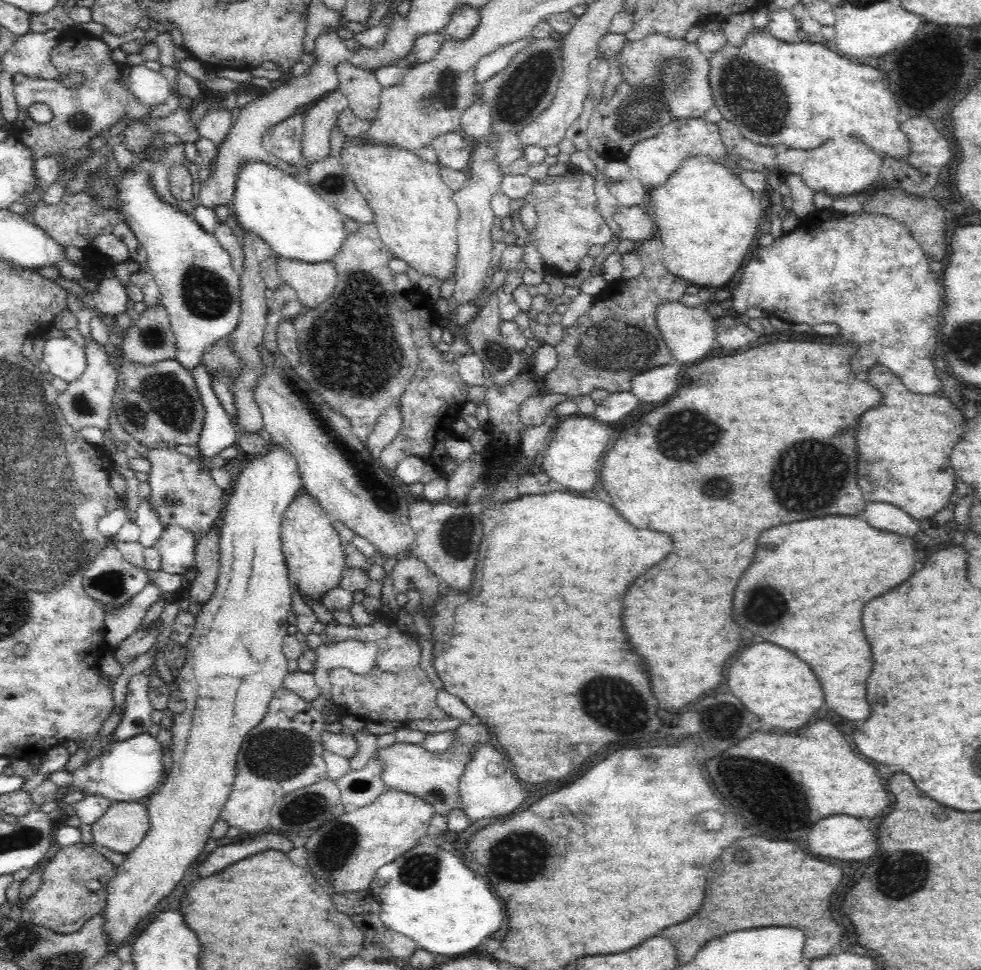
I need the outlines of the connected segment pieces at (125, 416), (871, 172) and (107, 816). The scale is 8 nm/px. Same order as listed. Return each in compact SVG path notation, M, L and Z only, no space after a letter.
M178 359L156 362L152 366L122 365L124 398L116 410L120 428L146 450L176 450L178 446L198 446L206 410L191 372Z
M836 135L820 148L807 151L808 158L800 171L801 179L812 192L824 193L835 199L856 195L861 196L872 184L881 177L883 159L874 154L865 144L852 138Z
M139 802L112 803L92 826L96 843L127 855L138 846L149 827L147 808Z

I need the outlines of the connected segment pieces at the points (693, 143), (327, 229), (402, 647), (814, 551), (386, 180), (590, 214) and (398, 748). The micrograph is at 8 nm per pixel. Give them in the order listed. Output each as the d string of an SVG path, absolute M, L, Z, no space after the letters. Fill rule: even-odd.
M704 118L673 119L665 124L654 138L647 138L637 142L625 162L630 167L630 172L642 183L647 191L656 190L666 184L680 167L691 158L706 155L712 162L727 168L732 174L744 174L740 164L740 156L728 150L722 142L717 123L706 121Z
M254 162L240 172L231 210L236 213L241 226L250 227L260 233L282 259L292 259L312 265L333 263L348 236L344 224L345 217L324 202L307 182L292 178L289 174L267 164Z
M380 619L369 626L357 625L356 628L346 628L339 624L327 624L320 634L322 645L331 645L346 640L358 642L374 642L377 653L373 667L368 674L356 674L348 668L333 668L329 670L328 680L334 702L345 714L354 715L368 723L400 722L404 725L410 720L441 719L447 715L437 706L438 690L420 667L420 647L414 637L398 629L395 623L383 624Z
M830 516L830 518L810 518L810 520L800 520L800 522L792 522L792 524L782 524L782 526L772 526L768 528L758 542L758 552L754 562L750 564L750 568L744 572L744 576L740 578L738 586L736 586L736 594L734 594L734 618L736 622L740 622L742 628L748 628L756 634L760 634L766 642L778 644L790 652L794 652L798 658L802 658L804 662L808 662L808 666L812 666L812 670L816 672L816 676L820 678L824 692L826 692L826 700L830 702L830 708L834 712L838 712L840 716L844 716L846 720L868 720L870 716L870 704L866 700L866 682L872 674L872 648L864 636L862 630L862 608L880 596L886 596L888 592L896 590L900 584L904 584L908 578L912 578L914 574L914 564L916 564L916 550L914 550L914 542L906 536L898 536L886 530L876 530L870 524L866 524L864 520L858 518L848 518L848 516Z
M347 139L342 150L342 160L356 188L362 193L369 207L374 211L375 225L384 243L394 259L413 268L424 278L437 278L438 284L454 281L459 254L458 230L460 209L453 201L455 193L442 181L439 166L427 163L415 153L385 146L359 146L356 141Z
M584 170L566 171L563 176L547 175L542 180L534 180L530 190L522 198L511 200L509 216L512 220L512 234L517 237L524 235L527 244L537 248L544 268L554 268L560 272L573 274L590 246L604 246L612 240L614 232L605 223L597 207L594 181L594 176ZM524 201L534 203L540 213L540 224L532 234L525 234L521 230L518 218L517 208Z
M461 723L449 732L454 738L450 740L448 748L440 752L428 751L422 745L398 742L386 750L376 750L385 761L384 774L382 774L385 784L419 795L434 806L435 814L442 816L447 816L452 810L462 805L463 795L460 791L460 782L464 770L475 760L480 748L490 744L492 740L492 734L482 724Z

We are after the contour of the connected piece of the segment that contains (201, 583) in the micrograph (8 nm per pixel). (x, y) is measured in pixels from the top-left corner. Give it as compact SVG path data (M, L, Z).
M216 529L197 542L194 566L197 577L190 583L190 600L204 604L212 596L219 573L220 546Z

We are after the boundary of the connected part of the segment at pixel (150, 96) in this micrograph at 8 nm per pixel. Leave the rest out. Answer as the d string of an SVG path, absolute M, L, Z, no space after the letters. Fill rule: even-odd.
M142 64L132 68L129 85L136 98L148 107L164 102L173 91L162 73L153 72Z

